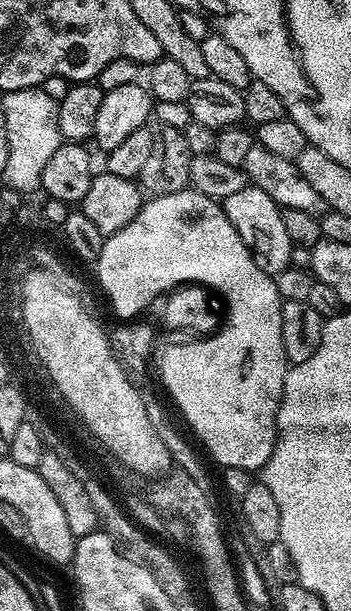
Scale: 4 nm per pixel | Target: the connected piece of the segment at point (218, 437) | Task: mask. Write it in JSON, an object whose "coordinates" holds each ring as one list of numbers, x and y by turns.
{"coordinates":[[192,190,146,199,139,214,135,214,123,230,106,236,95,268,97,280,114,314,122,316,120,319,125,322,144,313,154,292,171,290,176,283,206,280,226,296,224,329,214,339,208,339,204,346,176,349,175,354,165,355,165,381,168,388,173,388,173,396,178,396,182,402,180,409,189,412,189,420,195,421,191,432,198,436,200,447,213,455,215,463,222,464,221,468,225,470,238,468,252,474,260,473,271,458,277,441,277,411,287,371,281,321,283,299,277,293,274,277,255,266,247,246,243,246,243,238,239,238,235,226,231,226,224,207]]}

